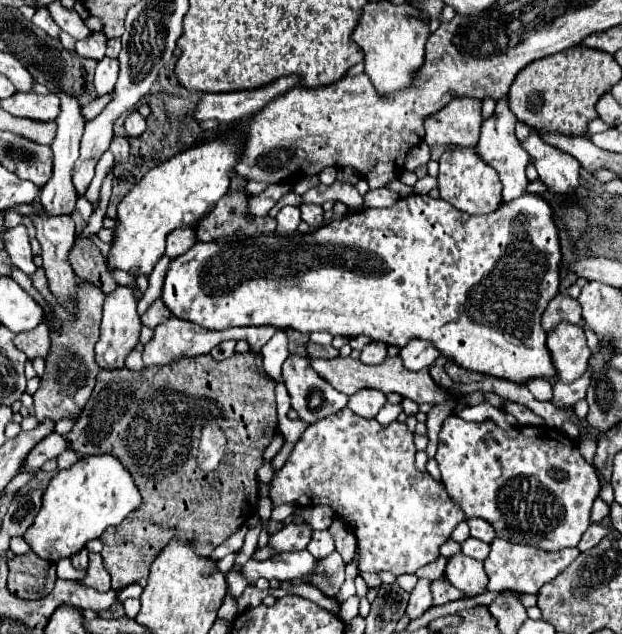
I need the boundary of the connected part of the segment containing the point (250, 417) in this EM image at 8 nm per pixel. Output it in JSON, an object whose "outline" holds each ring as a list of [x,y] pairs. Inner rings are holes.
{"outline":[[[252,351],[234,353],[224,361],[214,361],[210,355],[186,357],[170,367],[150,367],[144,369],[144,377],[128,377],[124,369],[106,371],[102,369],[96,379],[96,387],[86,407],[82,409],[80,419],[74,429],[66,435],[68,447],[78,455],[94,455],[94,453],[110,453],[118,457],[134,475],[136,485],[144,497],[144,505],[133,511],[120,525],[114,525],[100,537],[104,549],[102,559],[106,571],[112,577],[112,589],[124,589],[142,577],[148,577],[150,565],[168,541],[158,541],[154,537],[156,526],[168,526],[174,529],[174,537],[196,543],[200,555],[210,555],[222,541],[226,541],[232,533],[236,533],[248,517],[256,513],[258,507],[258,469],[264,463],[264,451],[278,433],[278,417],[276,417],[276,381],[264,371],[258,363],[258,355]],[[216,421],[226,433],[226,453],[220,465],[214,471],[202,471],[196,465],[198,437],[206,423]]]}

